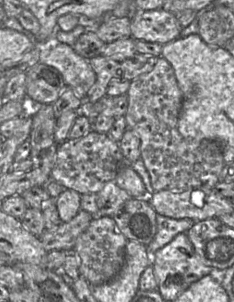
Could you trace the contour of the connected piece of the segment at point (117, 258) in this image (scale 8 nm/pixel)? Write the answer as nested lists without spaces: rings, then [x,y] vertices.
[[[110,216],[93,219],[87,229],[77,238],[73,249],[80,258],[79,273],[91,286],[114,279],[125,262],[128,239],[120,232]]]

